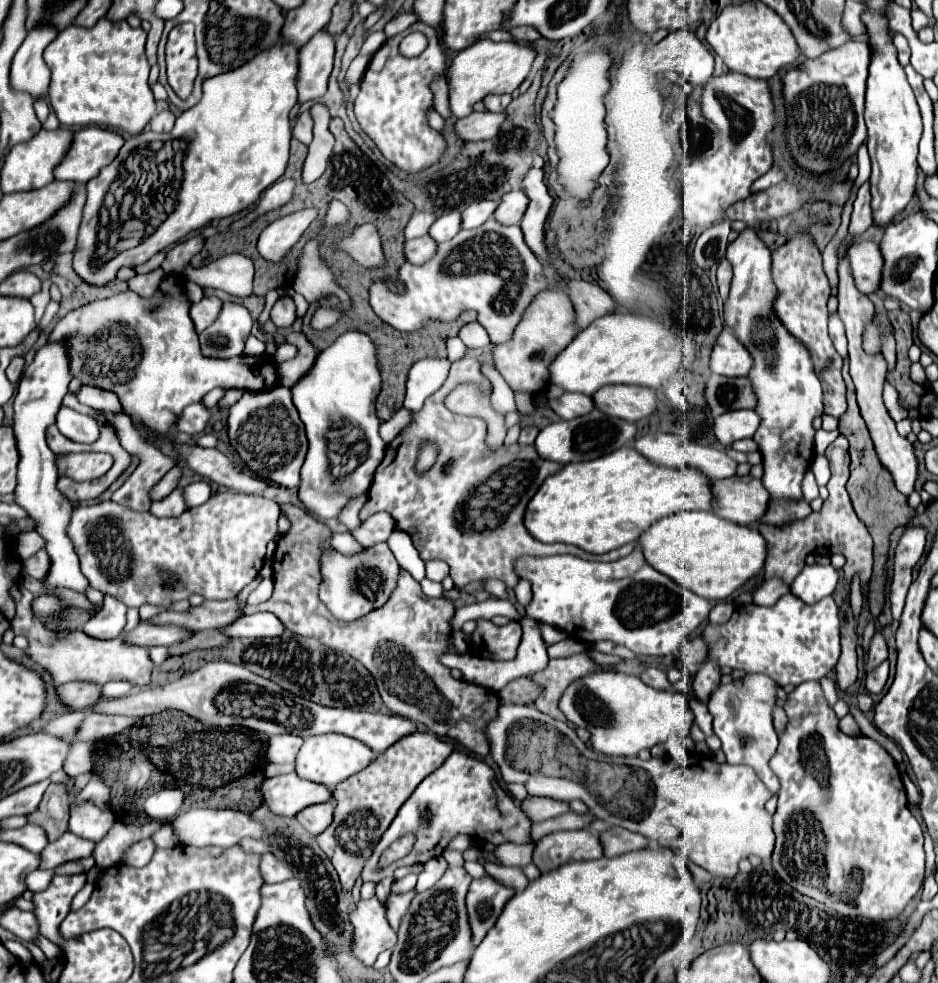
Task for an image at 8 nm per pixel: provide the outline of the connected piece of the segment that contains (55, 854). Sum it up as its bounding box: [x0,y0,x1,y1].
[40,831,96,869]

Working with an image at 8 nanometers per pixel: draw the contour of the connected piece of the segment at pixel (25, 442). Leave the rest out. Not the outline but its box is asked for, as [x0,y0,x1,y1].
[12,339,90,593]

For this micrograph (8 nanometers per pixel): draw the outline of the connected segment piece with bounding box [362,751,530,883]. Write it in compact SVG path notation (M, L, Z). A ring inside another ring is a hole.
M454 751L440 769L436 769L436 773L428 775L418 787L416 791L406 799L406 803L400 807L396 819L392 821L392 825L386 829L386 833L382 835L380 843L374 847L372 855L368 857L368 861L364 863L362 869L362 879L364 881L374 881L378 883L380 879L388 877L394 873L396 867L402 865L418 865L418 863L426 863L428 859L440 855L448 843L460 835L466 833L474 839L484 839L490 843L504 843L504 841L516 841L516 843L528 843L528 829L530 829L530 819L524 815L522 823L514 819L514 833L508 829L504 815L498 809L498 801L496 801L496 793L492 787L492 779L494 779L494 771L492 773L482 773L482 759L476 759L464 751ZM408 831L416 833L416 843L410 855L406 855L404 859L384 867L384 871L378 869L378 857L380 853L398 837L406 835Z

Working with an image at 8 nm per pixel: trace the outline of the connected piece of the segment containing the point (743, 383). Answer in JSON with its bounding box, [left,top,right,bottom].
[706,375,756,415]

